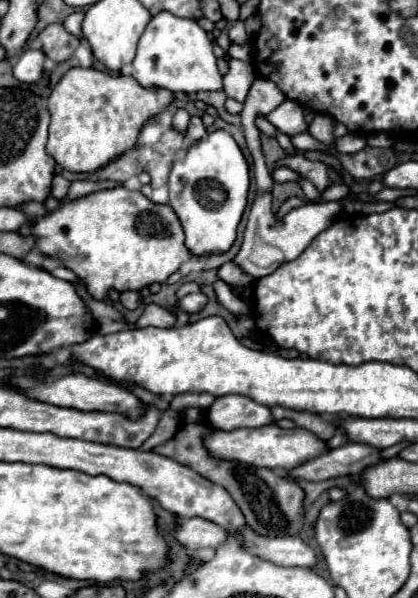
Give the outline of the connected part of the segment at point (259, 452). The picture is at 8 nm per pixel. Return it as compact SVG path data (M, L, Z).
M264 425L258 429L234 429L234 431L218 431L204 437L206 449L216 459L240 461L254 467L268 467L268 469L284 469L290 471L294 465L302 465L302 461L310 461L310 457L318 457L318 453L328 453L326 441L318 439L312 431L294 427L282 429L278 425Z

